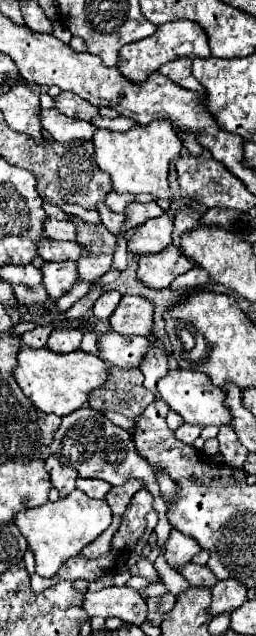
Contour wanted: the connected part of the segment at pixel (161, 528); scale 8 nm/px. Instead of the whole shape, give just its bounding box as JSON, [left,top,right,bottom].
[51,408,187,594]

